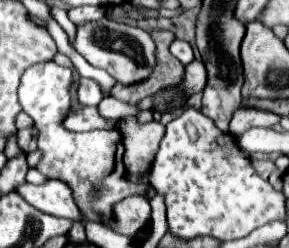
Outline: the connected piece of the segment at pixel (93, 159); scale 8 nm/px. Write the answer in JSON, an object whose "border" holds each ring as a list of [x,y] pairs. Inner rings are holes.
{"border":[[[36,63],[32,65],[24,75],[18,89],[18,99],[22,109],[34,119],[38,127],[38,149],[42,151],[42,159],[36,165],[36,169],[46,179],[58,179],[66,183],[72,189],[74,203],[80,207],[82,213],[82,225],[88,221],[102,223],[96,213],[100,211],[106,217],[114,215],[114,205],[126,197],[140,195],[152,201],[156,191],[146,183],[132,183],[126,179],[126,167],[122,163],[124,155],[124,143],[122,133],[118,129],[100,129],[100,131],[88,131],[88,133],[74,133],[64,127],[66,113],[70,109],[70,95],[66,91],[70,83],[70,69],[56,65],[56,63]],[[108,185],[108,203],[98,205],[98,201],[92,199],[94,187],[104,189]]]}

